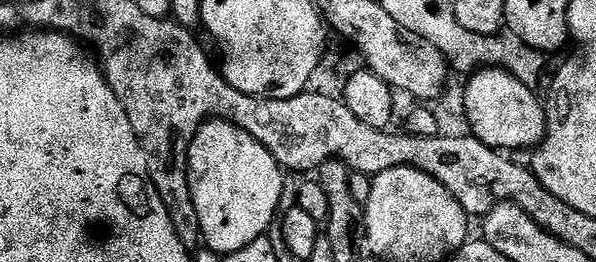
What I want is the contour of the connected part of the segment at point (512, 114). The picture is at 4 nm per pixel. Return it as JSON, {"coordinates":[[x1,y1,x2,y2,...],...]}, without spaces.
{"coordinates":[[484,69,468,81,464,89,464,113,468,116,471,136,477,137,491,149,512,151,535,147,544,140,546,109,533,90,517,79,515,73,504,69]]}

